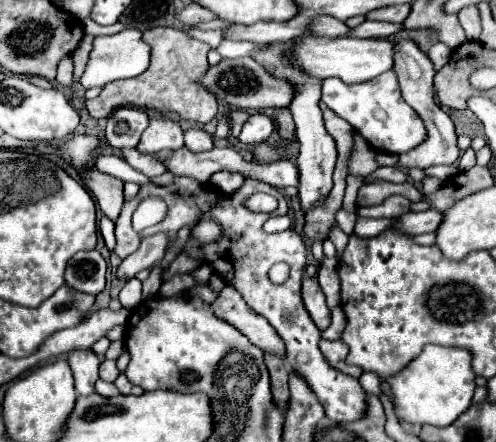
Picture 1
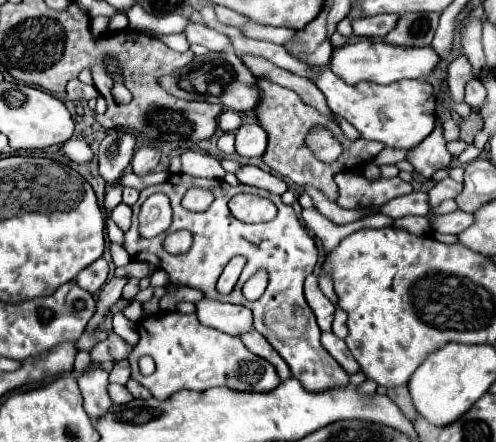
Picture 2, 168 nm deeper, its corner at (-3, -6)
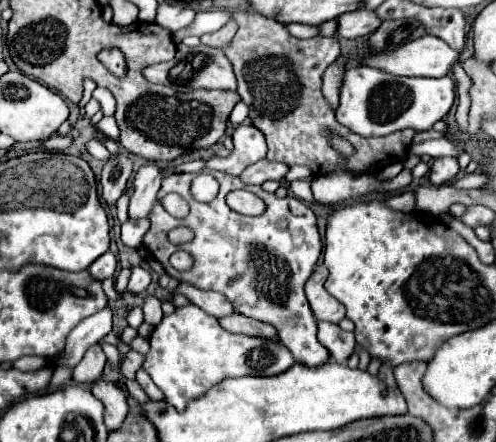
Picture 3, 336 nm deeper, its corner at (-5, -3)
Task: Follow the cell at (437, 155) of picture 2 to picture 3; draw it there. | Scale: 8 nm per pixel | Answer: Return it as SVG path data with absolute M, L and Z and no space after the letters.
M437 157L431 165L431 173L429 173L429 179L433 185L443 185L443 183L449 183L451 179L457 177L459 173L459 163L455 157Z

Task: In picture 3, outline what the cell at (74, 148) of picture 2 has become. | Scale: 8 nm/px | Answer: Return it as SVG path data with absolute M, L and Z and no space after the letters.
M53 135L51 139L43 141L43 147L49 149L49 151L61 151L69 145L71 145L71 137L61 137L61 135Z

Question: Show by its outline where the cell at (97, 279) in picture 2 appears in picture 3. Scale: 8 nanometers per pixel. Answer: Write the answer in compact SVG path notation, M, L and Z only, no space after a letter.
M107 251L105 255L101 255L101 259L95 259L93 265L89 267L89 273L97 279L97 281L103 281L105 277L111 277L115 273L115 265L117 265L117 259L111 251Z

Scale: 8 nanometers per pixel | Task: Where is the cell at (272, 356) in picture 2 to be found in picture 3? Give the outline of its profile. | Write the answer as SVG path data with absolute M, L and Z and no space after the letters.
M233 313L225 319L219 319L221 327L225 327L231 333L243 333L243 335L255 335L255 337L267 337L267 339L277 339L277 331L273 325L257 321L257 319L249 319L241 313Z

